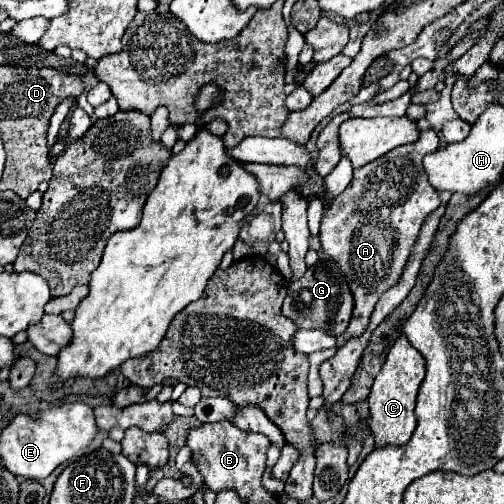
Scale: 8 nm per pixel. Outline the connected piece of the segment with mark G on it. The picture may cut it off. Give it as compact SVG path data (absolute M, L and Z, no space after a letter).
M320 259L314 267L306 271L306 275L298 281L290 283L288 297L284 299L282 313L292 319L298 327L304 329L324 329L334 337L340 337L352 317L352 293L348 287L348 281L344 279L344 273L332 259Z

